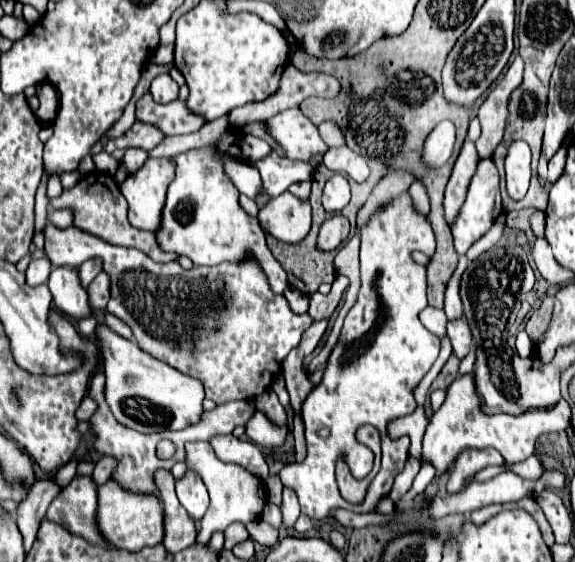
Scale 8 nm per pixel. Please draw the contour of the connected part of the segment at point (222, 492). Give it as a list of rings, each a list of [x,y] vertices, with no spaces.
[[[188,442],[186,444],[186,466],[196,470],[208,492],[210,492],[210,508],[204,514],[204,518],[200,520],[200,532],[196,542],[210,542],[214,532],[224,532],[232,522],[242,522],[242,524],[250,524],[254,520],[260,518],[262,508],[266,504],[266,490],[260,478],[256,478],[254,474],[250,474],[248,470],[244,470],[238,464],[230,464],[230,462],[222,462],[212,446],[208,442]]]

